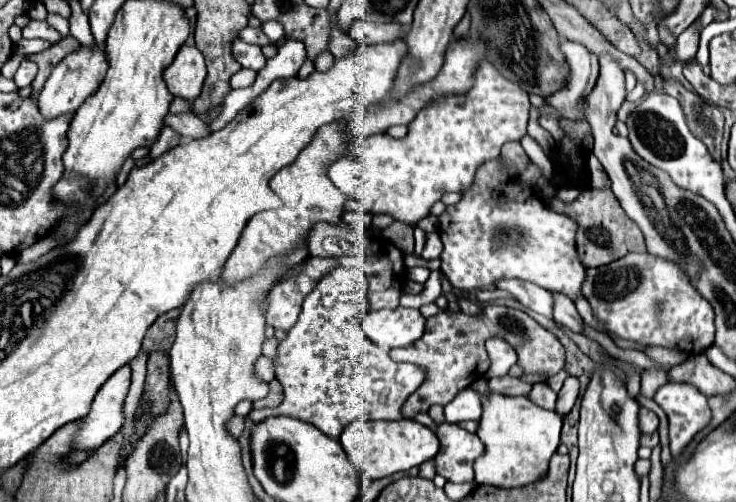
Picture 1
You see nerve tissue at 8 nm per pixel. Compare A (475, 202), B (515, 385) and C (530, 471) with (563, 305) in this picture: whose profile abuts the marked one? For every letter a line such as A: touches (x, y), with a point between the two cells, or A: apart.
A: touches (563, 293)
B: apart
C: apart

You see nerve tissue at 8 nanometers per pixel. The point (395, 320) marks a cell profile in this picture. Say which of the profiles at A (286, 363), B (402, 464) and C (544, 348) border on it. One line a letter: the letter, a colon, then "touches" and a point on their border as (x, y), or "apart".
A: touches (368, 336)
B: apart
C: touches (415, 340)

